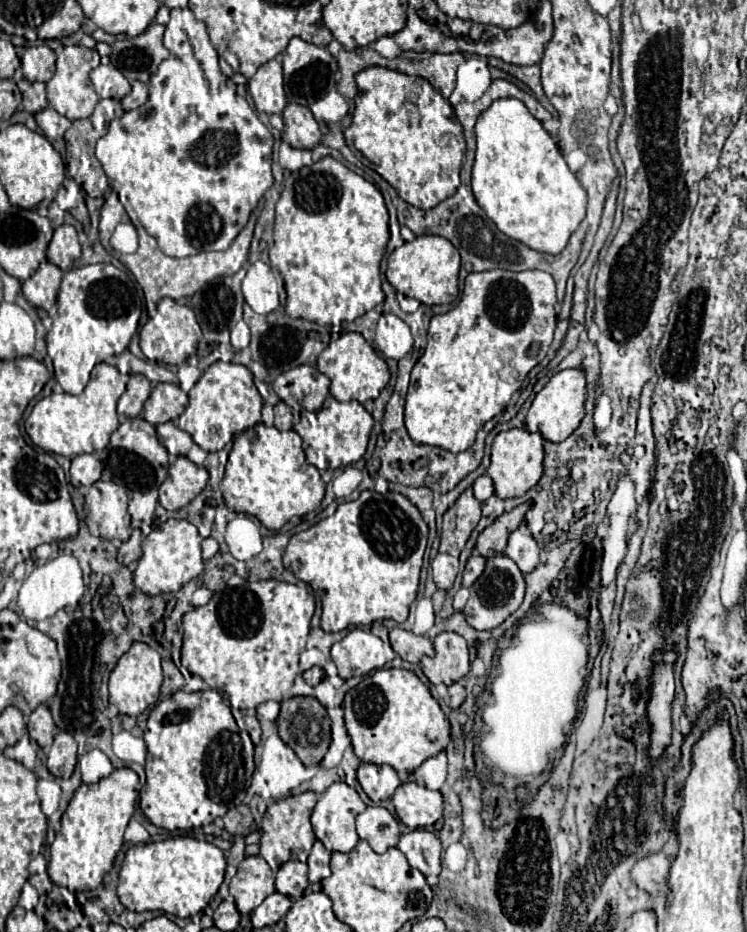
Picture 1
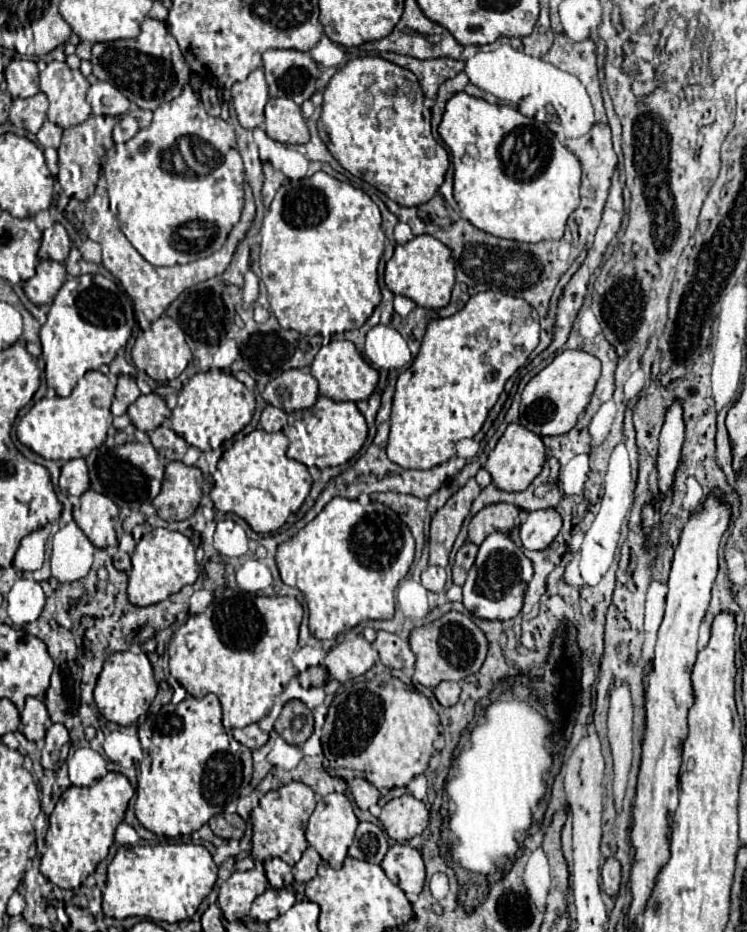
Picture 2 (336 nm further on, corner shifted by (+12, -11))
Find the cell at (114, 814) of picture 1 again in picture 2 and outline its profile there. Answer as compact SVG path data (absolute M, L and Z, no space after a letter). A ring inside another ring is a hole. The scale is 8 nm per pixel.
M107 772L107 776L87 788L69 786L49 816L49 830L45 836L47 852L41 858L41 874L53 884L55 876L77 876L75 888L79 888L81 882L93 874L97 864L107 856L109 846L113 844L115 828L123 822L123 814L133 794L133 786L119 772Z

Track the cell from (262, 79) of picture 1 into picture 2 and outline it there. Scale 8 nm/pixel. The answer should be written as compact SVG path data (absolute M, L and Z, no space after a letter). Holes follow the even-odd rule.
M255 70L247 76L247 80L237 82L231 88L233 96L233 106L239 118L239 124L243 128L257 128L263 124L263 108L267 104L269 92L267 92L267 82L261 70Z

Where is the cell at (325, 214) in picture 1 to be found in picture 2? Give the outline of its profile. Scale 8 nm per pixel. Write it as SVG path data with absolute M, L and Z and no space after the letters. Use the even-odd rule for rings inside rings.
M315 172L313 176L309 178L301 178L297 184L289 186L287 188L287 182L277 190L271 206L269 206L269 212L267 216L263 218L263 223L260 229L261 243L260 243L260 269L261 279L267 286L267 294L269 294L269 302L271 302L271 310L275 312L279 324L283 328L291 328L299 334L307 334L307 336L313 336L313 334L321 334L325 338L333 336L333 334L343 334L347 330L355 330L355 328L361 328L367 318L371 316L373 308L381 302L381 292L379 292L379 284L377 284L377 266L379 266L379 260L383 256L383 240L385 240L385 232L383 232L383 226L381 226L381 212L377 208L377 204L359 188L353 188L351 184L347 182L341 182L325 172Z

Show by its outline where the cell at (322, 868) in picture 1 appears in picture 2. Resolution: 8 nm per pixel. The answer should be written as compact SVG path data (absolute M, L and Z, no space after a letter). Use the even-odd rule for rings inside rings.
M309 846L309 848L303 852L301 860L293 866L293 878L295 878L297 882L301 882L301 884L309 882L309 880L317 874L317 866L319 866L319 862L321 862L319 852L317 852L315 848Z

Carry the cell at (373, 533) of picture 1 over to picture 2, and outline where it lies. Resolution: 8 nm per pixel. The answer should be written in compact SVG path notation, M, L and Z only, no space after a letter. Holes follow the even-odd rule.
M335 496L327 506L293 538L277 548L277 568L287 586L301 590L309 608L309 630L315 638L335 638L337 634L367 622L389 620L395 612L395 586L409 572L415 554L415 538L407 524L385 504L369 502L361 506L357 500Z

